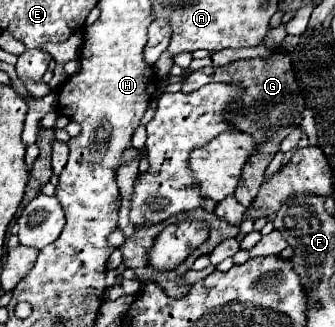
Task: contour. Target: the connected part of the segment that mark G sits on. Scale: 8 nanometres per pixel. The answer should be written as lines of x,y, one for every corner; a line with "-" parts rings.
276,51
276,55
268,61
262,59
242,59
242,61
234,61
228,63
224,67
202,67
194,73
190,73
190,77
186,79
182,91
196,91
198,87
202,87
204,83
210,81
222,81
222,83
238,83
242,87
246,87
244,95
240,99
236,99
234,103
230,103
228,107
228,121
244,133
250,133
256,143
260,143
260,153
254,155
244,171
242,171
242,179
240,179
240,187
236,189
236,199
238,203
242,203
244,207
250,207
254,197
258,195
262,177
264,177
264,169
268,167
270,159
280,151
280,143
282,139
300,125
300,111
304,109
304,99
300,97
294,73
292,73
292,65
286,53

